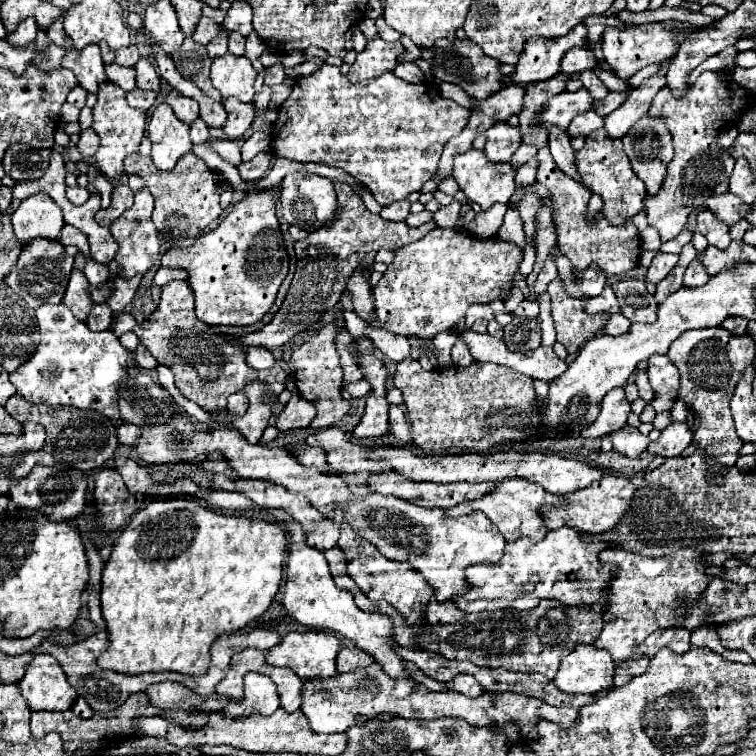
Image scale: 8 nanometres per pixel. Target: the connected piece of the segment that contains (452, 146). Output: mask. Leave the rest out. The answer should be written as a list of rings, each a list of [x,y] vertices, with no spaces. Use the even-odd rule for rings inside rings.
[[[506,85],[504,89],[496,91],[496,93],[494,93],[494,95],[490,95],[488,99],[480,101],[480,103],[478,103],[478,107],[476,107],[476,109],[472,109],[472,117],[470,117],[468,125],[464,127],[464,131],[462,131],[458,137],[454,137],[452,141],[448,141],[448,145],[444,147],[444,153],[442,153],[442,159],[440,159],[438,171],[436,171],[436,175],[434,175],[434,177],[432,177],[432,179],[430,179],[430,181],[422,187],[422,193],[436,193],[436,191],[438,191],[438,185],[442,183],[442,179],[446,179],[446,177],[450,177],[450,175],[452,175],[454,155],[456,155],[456,153],[466,153],[468,149],[472,149],[472,141],[474,141],[474,137],[476,137],[478,133],[488,131],[488,129],[492,127],[492,123],[508,121],[512,115],[518,115],[518,113],[522,111],[522,105],[524,105],[524,95],[526,95],[526,91],[524,91],[524,87],[522,87],[522,85]]]

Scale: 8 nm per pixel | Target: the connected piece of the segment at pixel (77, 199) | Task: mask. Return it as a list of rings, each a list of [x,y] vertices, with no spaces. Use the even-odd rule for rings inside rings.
[[[66,187],[66,197],[68,197],[74,205],[82,205],[82,203],[90,197],[90,191],[84,189],[84,187]]]

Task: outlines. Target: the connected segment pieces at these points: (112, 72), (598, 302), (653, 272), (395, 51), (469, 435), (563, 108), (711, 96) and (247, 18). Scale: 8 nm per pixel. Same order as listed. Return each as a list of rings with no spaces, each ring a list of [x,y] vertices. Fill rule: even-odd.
[[[106,63],[104,69],[106,69],[106,75],[108,75],[110,83],[122,87],[124,91],[136,87],[136,83],[134,83],[134,75],[136,75],[136,73],[132,73],[132,67],[122,67],[122,65],[116,65],[116,63],[110,63],[110,65],[108,65],[108,63]]]
[[[610,285],[604,287],[604,291],[592,299],[588,299],[586,307],[584,307],[588,313],[618,313],[620,311],[620,305],[618,305],[618,299],[616,299],[616,293]]]
[[[658,251],[656,257],[652,259],[650,267],[648,267],[648,275],[646,275],[646,279],[652,281],[652,283],[662,281],[662,279],[670,273],[670,269],[676,267],[676,263],[678,263],[678,255],[670,255],[670,253],[662,253],[662,251]]]
[[[380,37],[370,39],[364,51],[358,53],[354,65],[350,67],[348,79],[352,83],[358,83],[358,81],[378,77],[384,71],[392,71],[398,63],[400,53],[404,53],[404,47],[400,41],[388,43],[388,41],[382,41]]]
[[[404,359],[398,363],[394,373],[394,385],[404,393],[404,405],[408,409],[408,421],[414,431],[414,445],[418,445],[424,455],[436,453],[490,453],[492,447],[500,443],[522,441],[538,433],[540,419],[536,417],[536,409],[532,401],[536,401],[536,393],[532,387],[532,379],[528,375],[516,373],[508,367],[496,363],[472,363],[468,367],[448,367],[448,369],[432,369],[426,371],[414,359]]]
[[[578,89],[574,93],[560,93],[556,97],[552,97],[552,101],[548,101],[548,105],[544,107],[542,113],[542,121],[552,127],[552,125],[564,125],[568,127],[568,123],[580,115],[594,109],[594,99],[588,93],[588,89]]]
[[[704,71],[682,97],[674,97],[672,91],[666,91],[666,87],[656,93],[648,115],[662,121],[672,133],[674,159],[668,165],[660,193],[656,197],[646,197],[644,209],[648,213],[648,225],[660,233],[662,243],[676,237],[684,229],[688,215],[696,207],[702,207],[708,197],[728,191],[728,179],[732,175],[734,161],[728,157],[728,151],[714,143],[714,137],[722,127],[732,125],[738,115],[750,109],[750,99],[752,93],[740,89],[736,81],[720,77],[712,71]]]
[[[234,1],[222,25],[228,31],[238,31],[240,35],[246,37],[252,31],[252,7],[246,1]]]

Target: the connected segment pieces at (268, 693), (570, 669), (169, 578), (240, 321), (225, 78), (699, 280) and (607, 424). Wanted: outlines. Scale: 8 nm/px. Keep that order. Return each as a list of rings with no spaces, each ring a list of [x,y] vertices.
[[[248,673],[244,677],[244,697],[228,703],[224,711],[228,717],[246,717],[252,713],[272,715],[280,707],[280,697],[274,681],[260,673]]]
[[[578,645],[562,659],[554,685],[564,693],[598,693],[610,689],[614,677],[612,657],[592,649],[592,645]]]
[[[194,497],[150,499],[122,529],[102,571],[100,601],[110,647],[98,659],[98,665],[128,675],[150,671],[206,673],[212,641],[218,635],[242,629],[270,607],[282,581],[286,545],[286,531],[280,523],[244,515],[224,515],[200,507]]]
[[[280,189],[252,191],[242,201],[238,201],[232,211],[222,219],[222,223],[200,235],[194,245],[182,249],[170,249],[162,255],[162,265],[172,269],[182,269],[188,273],[186,283],[190,285],[196,299],[196,317],[208,325],[252,325],[264,317],[272,307],[278,287],[288,275],[288,253],[282,239],[280,223],[276,217],[276,197]]]
[[[226,53],[212,61],[212,85],[224,99],[236,97],[244,103],[252,103],[256,71],[246,57]]]
[[[694,259],[694,261],[688,265],[686,273],[684,273],[684,285],[686,285],[686,287],[700,287],[700,285],[704,285],[708,279],[710,279],[710,275],[706,273],[704,265],[700,263],[700,259]]]
[[[622,387],[612,389],[600,407],[600,415],[598,419],[582,429],[582,437],[602,437],[608,435],[616,429],[620,429],[622,425],[626,425],[626,419],[630,415],[630,403],[626,399],[626,393]]]

